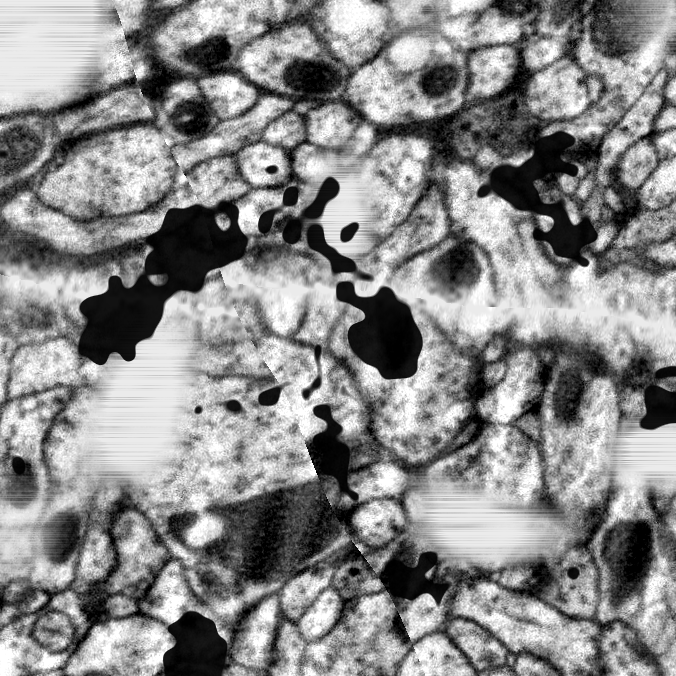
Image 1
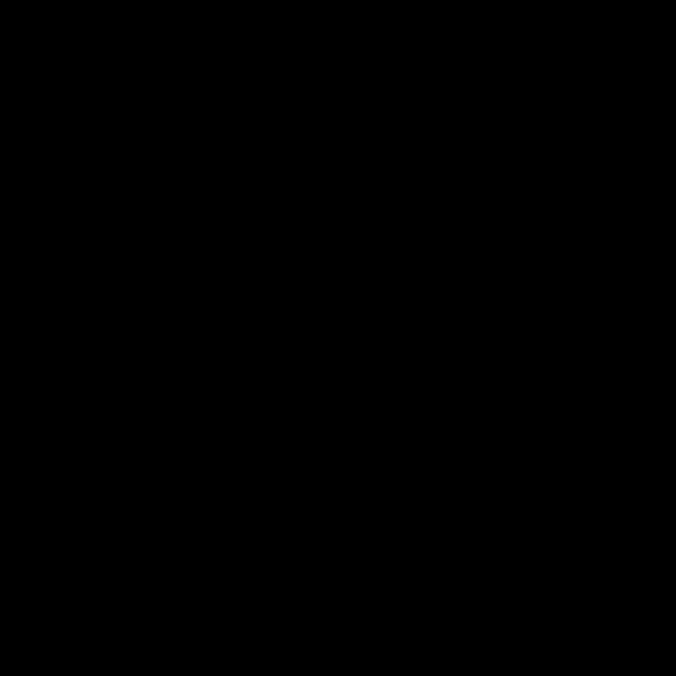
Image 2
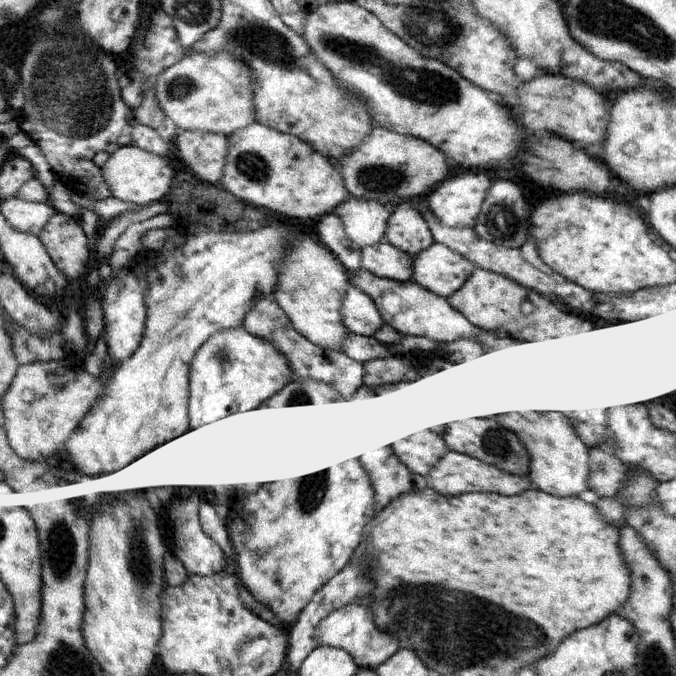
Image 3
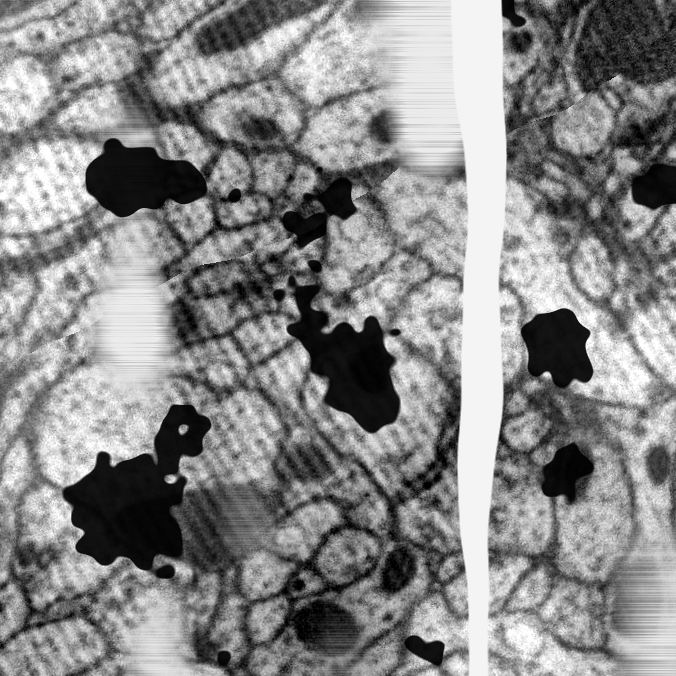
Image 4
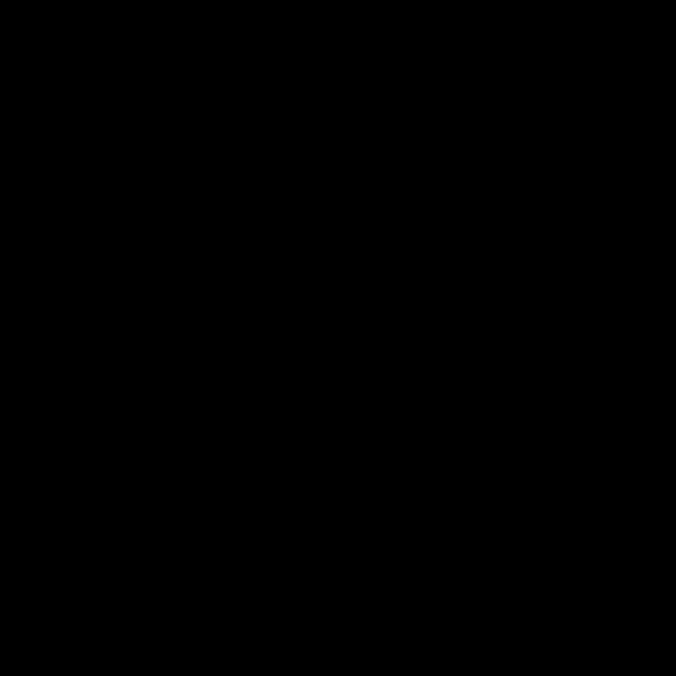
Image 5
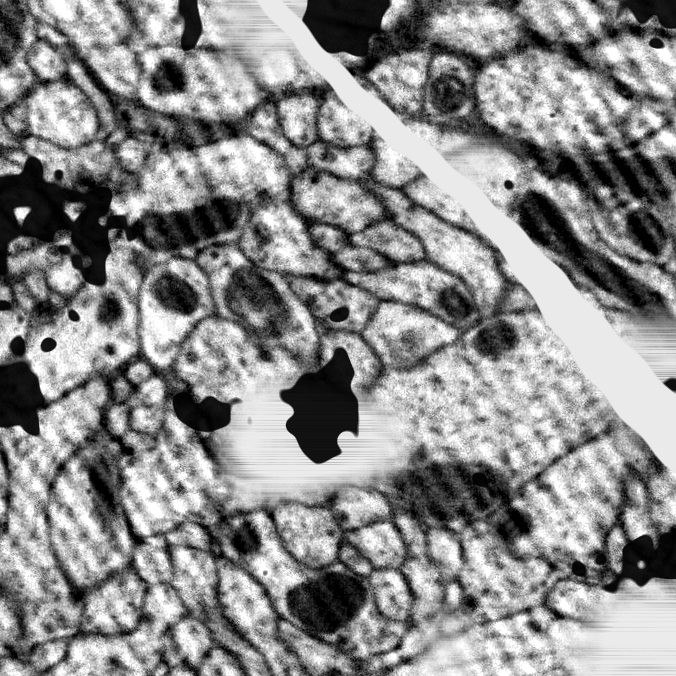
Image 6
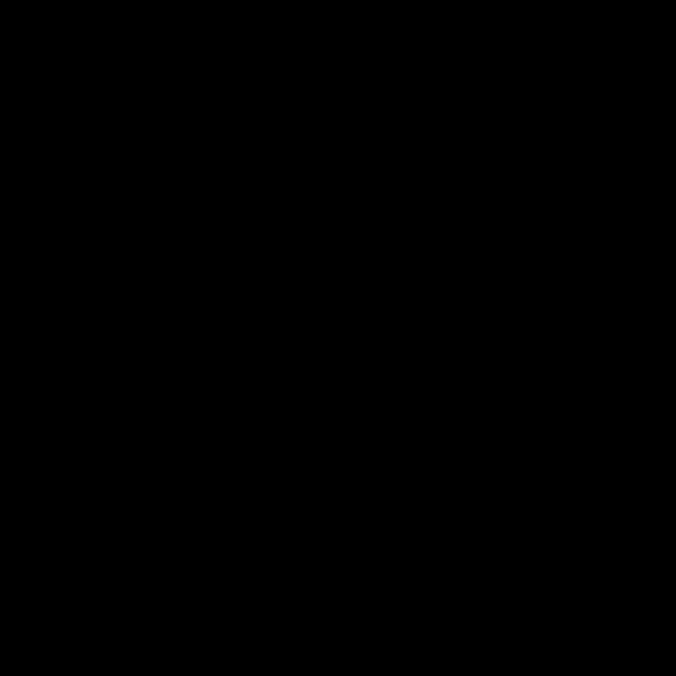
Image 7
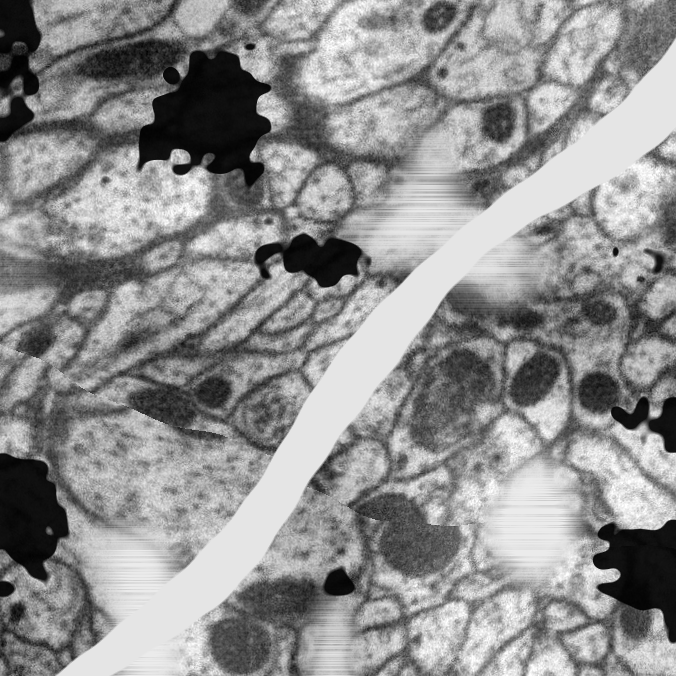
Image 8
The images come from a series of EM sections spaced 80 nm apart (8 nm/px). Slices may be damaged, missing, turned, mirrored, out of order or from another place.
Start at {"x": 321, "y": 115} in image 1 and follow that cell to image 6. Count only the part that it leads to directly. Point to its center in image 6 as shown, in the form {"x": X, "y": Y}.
{"x": 296, "y": 114}

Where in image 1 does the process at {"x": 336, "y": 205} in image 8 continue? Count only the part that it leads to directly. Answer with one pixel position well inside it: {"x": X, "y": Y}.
{"x": 289, "y": 132}

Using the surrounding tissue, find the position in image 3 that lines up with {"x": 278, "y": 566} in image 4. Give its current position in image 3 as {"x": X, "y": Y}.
{"x": 390, "y": 667}

